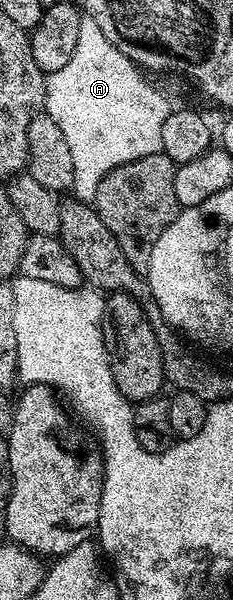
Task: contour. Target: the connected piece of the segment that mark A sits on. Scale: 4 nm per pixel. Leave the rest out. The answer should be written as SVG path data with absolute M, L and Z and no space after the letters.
M85 16L79 24L79 44L75 44L71 60L67 60L59 72L46 77L44 109L49 118L55 120L59 128L63 128L63 136L67 136L67 145L71 148L71 164L75 164L72 193L76 201L92 204L107 172L143 156L161 153L163 120L167 120L171 113L171 105L144 76L137 63L119 52L119 48L115 48L115 44L103 36L103 28L99 28L97 21Z

